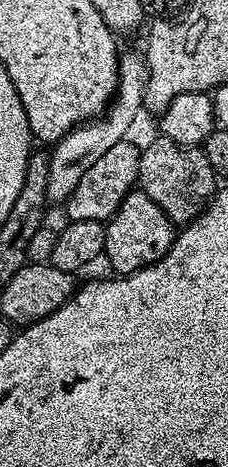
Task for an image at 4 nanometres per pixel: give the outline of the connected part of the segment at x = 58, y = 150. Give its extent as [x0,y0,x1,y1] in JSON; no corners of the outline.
[46,51,147,203]

